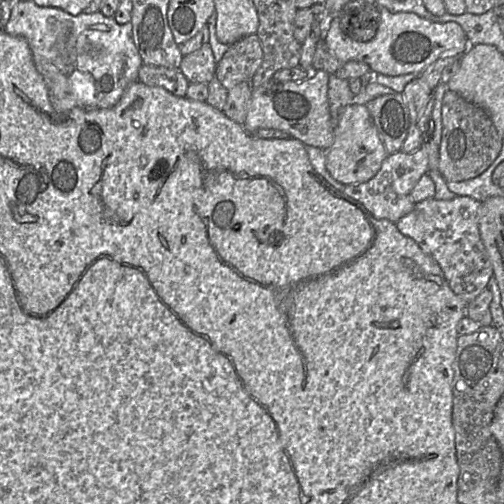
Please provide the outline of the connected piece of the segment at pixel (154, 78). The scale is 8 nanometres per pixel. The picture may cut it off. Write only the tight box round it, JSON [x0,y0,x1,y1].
[138,64,189,97]

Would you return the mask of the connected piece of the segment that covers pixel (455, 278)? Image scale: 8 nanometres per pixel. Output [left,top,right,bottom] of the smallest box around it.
[396,196,493,303]

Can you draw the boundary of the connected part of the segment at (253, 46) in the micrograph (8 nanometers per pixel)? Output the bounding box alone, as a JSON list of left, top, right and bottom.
[215,34,263,89]

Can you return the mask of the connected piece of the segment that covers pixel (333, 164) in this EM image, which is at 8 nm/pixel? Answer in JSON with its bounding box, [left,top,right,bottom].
[326,104,388,184]

